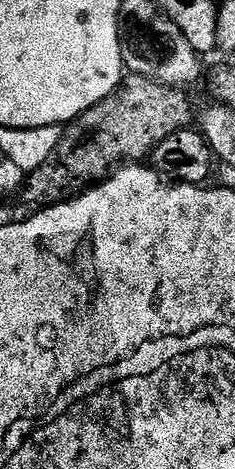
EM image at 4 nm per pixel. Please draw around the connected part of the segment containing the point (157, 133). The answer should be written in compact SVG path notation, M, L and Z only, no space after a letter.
M128 73L113 93L66 123L63 139L59 141L57 148L53 148L52 154L41 164L41 168L26 175L21 196L27 202L39 202L35 204L61 202L90 187L92 183L102 181L116 168L146 159L161 144L161 140L192 125L191 102L185 91L186 89L177 86L167 86L156 78L148 78L146 74Z

